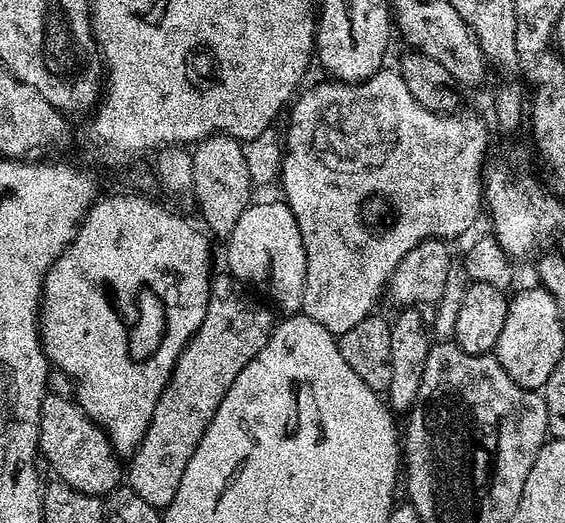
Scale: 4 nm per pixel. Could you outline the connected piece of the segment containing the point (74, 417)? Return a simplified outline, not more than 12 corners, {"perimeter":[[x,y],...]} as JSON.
{"perimeter":[[46,395],[39,452],[60,483],[108,497],[123,464],[76,399]]}

